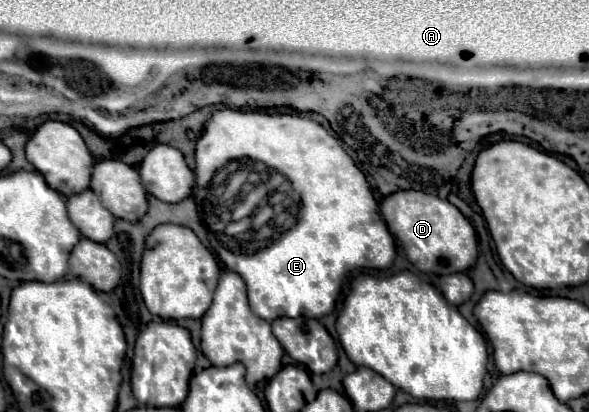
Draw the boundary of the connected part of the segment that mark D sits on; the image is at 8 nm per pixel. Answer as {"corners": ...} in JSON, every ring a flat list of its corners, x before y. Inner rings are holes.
{"corners":[[396,191,380,203,380,213,408,255,408,261,424,273,450,275,476,263,478,241,470,221,446,199,422,191]]}

